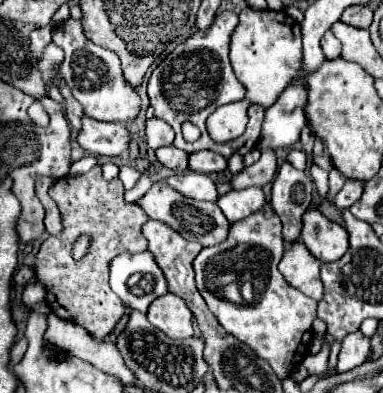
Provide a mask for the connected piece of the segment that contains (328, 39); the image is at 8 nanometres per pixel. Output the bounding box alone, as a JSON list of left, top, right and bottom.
[321,31,341,59]

